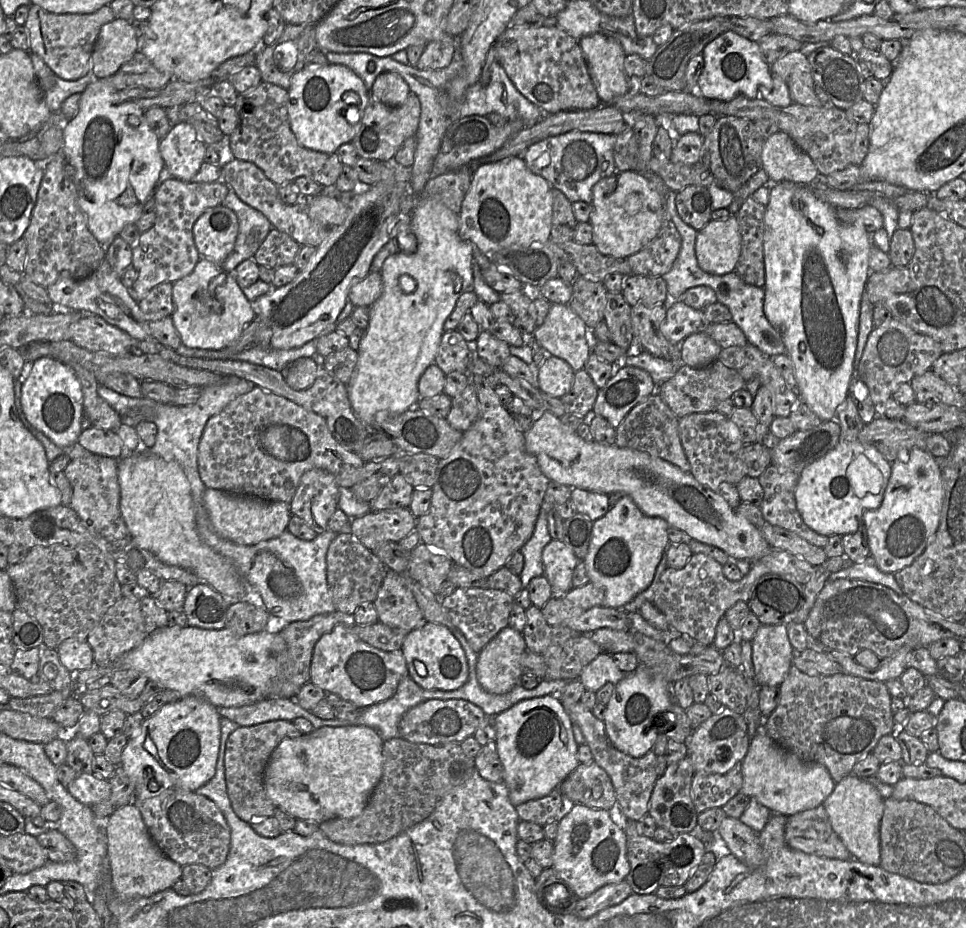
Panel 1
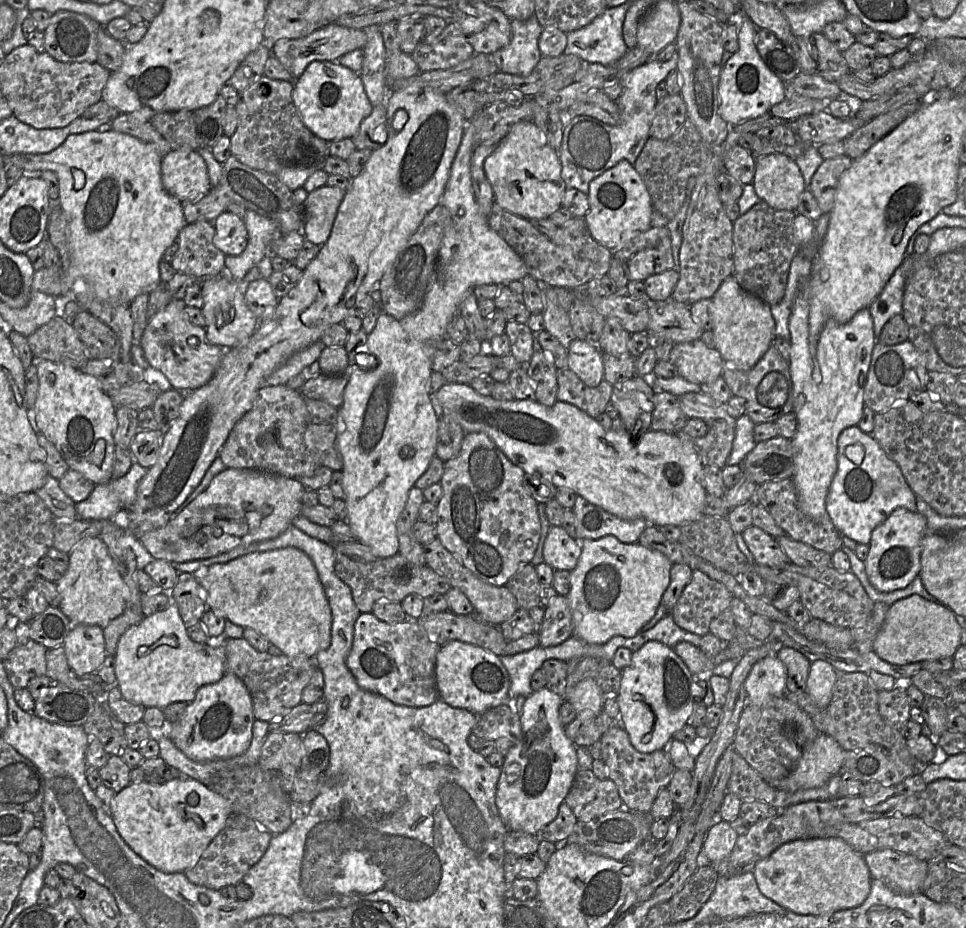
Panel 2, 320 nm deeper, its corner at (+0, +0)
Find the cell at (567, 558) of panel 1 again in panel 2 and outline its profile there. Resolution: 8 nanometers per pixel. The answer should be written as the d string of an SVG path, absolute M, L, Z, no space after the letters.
M551 526L544 542L544 562L554 570L572 571L581 556L580 541L568 535L563 526Z

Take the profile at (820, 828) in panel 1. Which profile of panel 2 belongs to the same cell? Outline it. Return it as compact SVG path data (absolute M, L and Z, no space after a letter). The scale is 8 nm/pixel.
M891 849L863 854L871 877L904 895L922 893L928 861Z

